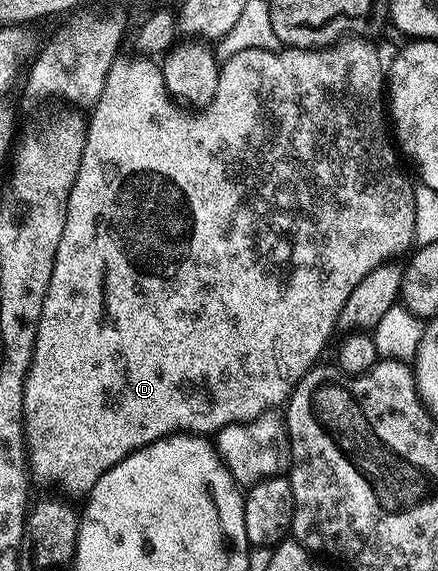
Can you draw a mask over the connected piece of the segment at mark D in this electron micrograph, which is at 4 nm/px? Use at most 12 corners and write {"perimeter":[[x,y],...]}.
{"perimeter":[[364,37],[116,58],[33,484],[283,408],[414,243]]}

